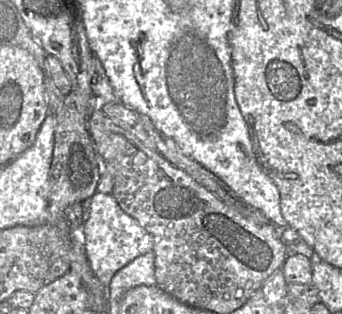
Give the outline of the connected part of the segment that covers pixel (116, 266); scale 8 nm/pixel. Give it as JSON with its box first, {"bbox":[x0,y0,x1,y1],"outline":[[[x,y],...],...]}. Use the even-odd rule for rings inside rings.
{"bbox":[82,192,153,290],"outline":[[[96,192],[89,203],[89,216],[82,228],[82,238],[91,268],[108,290],[113,276],[136,257],[153,250],[152,236],[136,219],[125,213],[112,194]]]}

